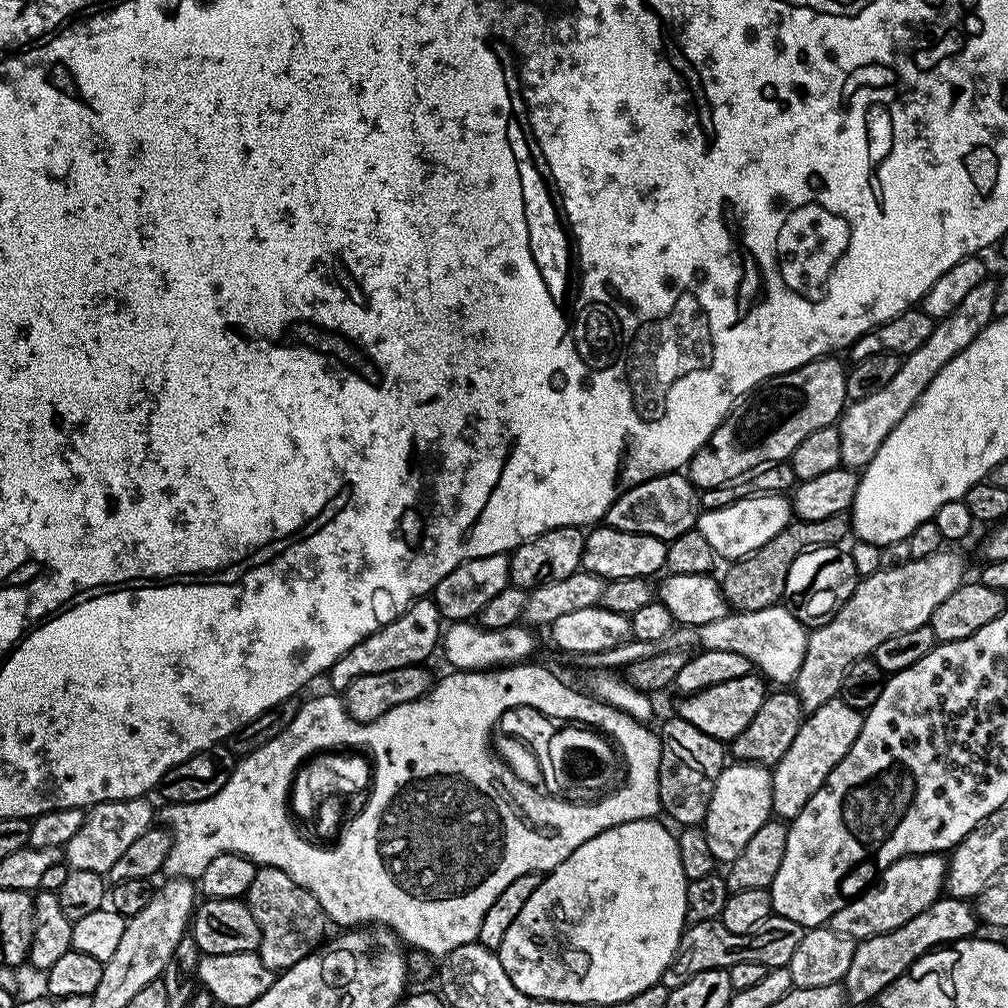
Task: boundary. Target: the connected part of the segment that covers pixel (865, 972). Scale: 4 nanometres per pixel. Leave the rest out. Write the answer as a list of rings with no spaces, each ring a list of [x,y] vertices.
[[[945,895],[935,900],[922,914],[914,914],[910,922],[898,926],[898,930],[890,930],[886,934],[871,936],[859,941],[854,950],[854,959],[850,962],[850,970],[846,970],[844,979],[844,994],[849,1005],[867,1005],[879,992],[884,992],[897,978],[908,971],[909,966],[926,953],[941,946],[951,946],[958,940],[975,937],[978,917],[976,909],[969,901],[955,900]]]

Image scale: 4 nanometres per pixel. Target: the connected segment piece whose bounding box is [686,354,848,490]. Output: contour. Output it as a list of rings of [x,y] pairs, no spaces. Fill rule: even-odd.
[[[835,355],[821,356],[819,360],[811,360],[781,376],[774,376],[764,381],[747,398],[741,399],[736,407],[729,412],[728,417],[710,434],[710,438],[686,465],[686,475],[697,489],[720,488],[731,480],[747,477],[764,464],[784,462],[791,457],[794,446],[806,438],[806,434],[814,434],[814,430],[835,425],[841,412],[846,407],[846,368],[836,361]]]

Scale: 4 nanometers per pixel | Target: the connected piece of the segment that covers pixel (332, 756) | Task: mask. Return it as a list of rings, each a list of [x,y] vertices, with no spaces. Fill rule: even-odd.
[[[341,744],[316,747],[293,764],[290,786],[285,789],[285,813],[289,827],[298,838],[315,848],[331,848],[347,830],[350,822],[365,816],[366,780],[352,776],[354,754],[346,754]]]

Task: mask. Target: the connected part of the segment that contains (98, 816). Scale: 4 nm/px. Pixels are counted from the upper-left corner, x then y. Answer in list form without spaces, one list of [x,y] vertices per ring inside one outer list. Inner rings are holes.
[[[147,799],[108,800],[105,804],[94,804],[87,809],[82,826],[78,826],[78,834],[70,838],[70,842],[62,849],[63,859],[69,869],[90,870],[106,874],[110,866],[124,853],[147,828],[153,827],[152,808]]]

